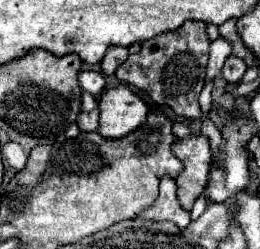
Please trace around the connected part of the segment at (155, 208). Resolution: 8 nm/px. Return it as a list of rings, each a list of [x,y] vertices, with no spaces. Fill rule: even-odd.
[[[165,176],[159,184],[159,196],[157,200],[145,208],[139,216],[141,218],[147,218],[147,220],[155,220],[155,222],[165,222],[165,220],[171,220],[175,222],[181,230],[191,222],[189,218],[189,212],[185,212],[181,206],[179,206],[179,200],[177,200],[177,186],[175,186],[175,180]]]

